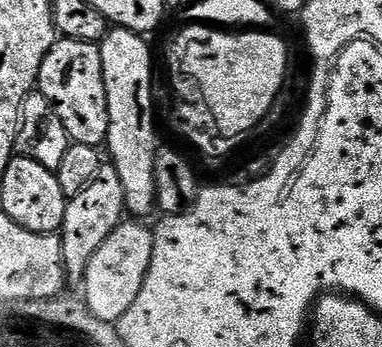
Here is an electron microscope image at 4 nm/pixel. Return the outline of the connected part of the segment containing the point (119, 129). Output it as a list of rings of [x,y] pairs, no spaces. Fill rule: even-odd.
[[[113,27],[98,47],[102,54],[102,74],[106,82],[106,102],[110,114],[110,126],[106,141],[106,152],[110,155],[110,162],[118,170],[118,179],[122,182],[124,207],[133,217],[148,218],[156,208],[156,183],[154,182],[154,166],[156,165],[156,116],[152,113],[152,52],[143,35],[131,32],[129,28]]]

